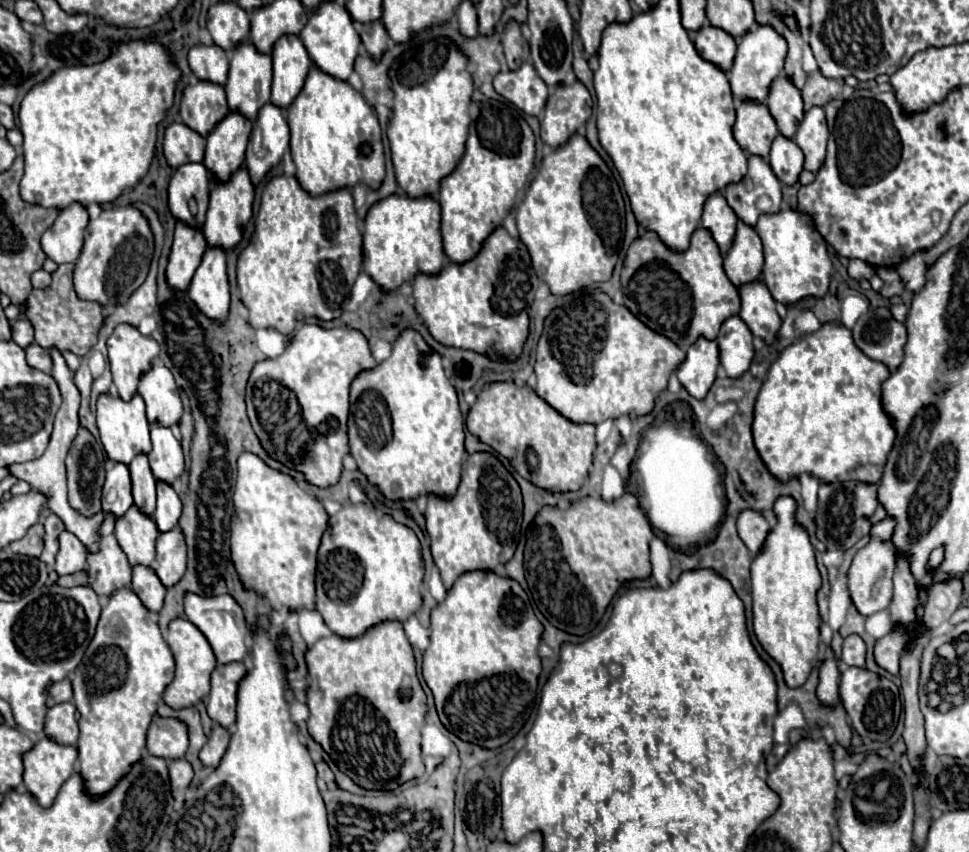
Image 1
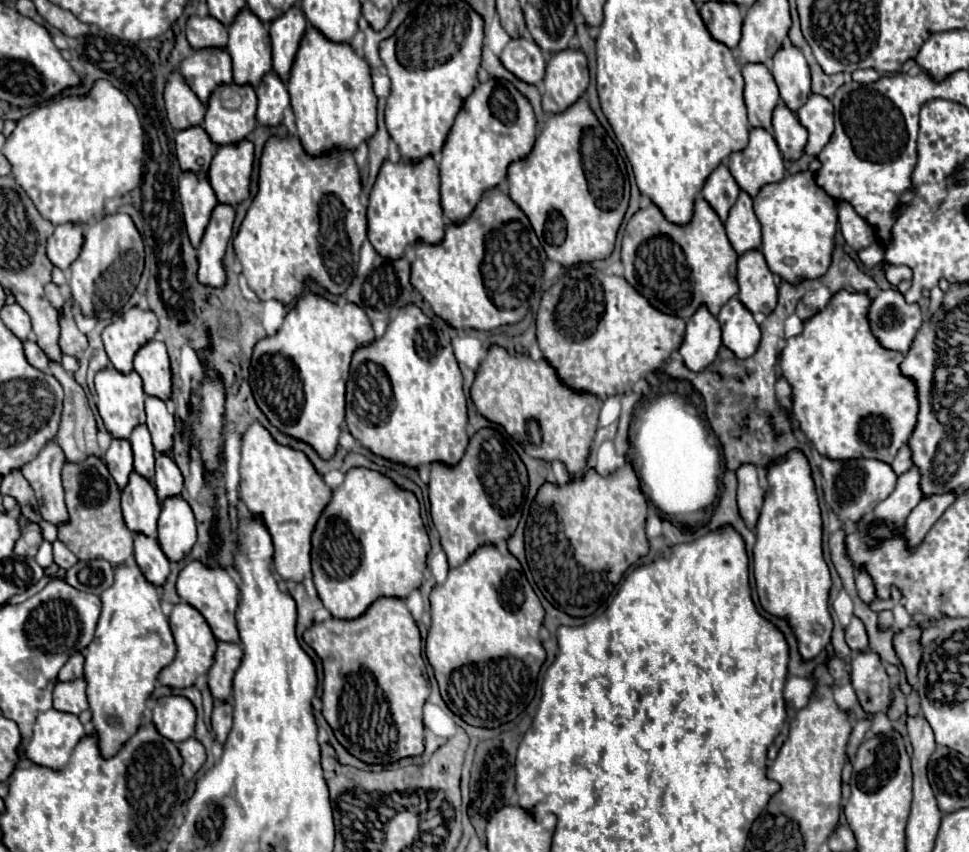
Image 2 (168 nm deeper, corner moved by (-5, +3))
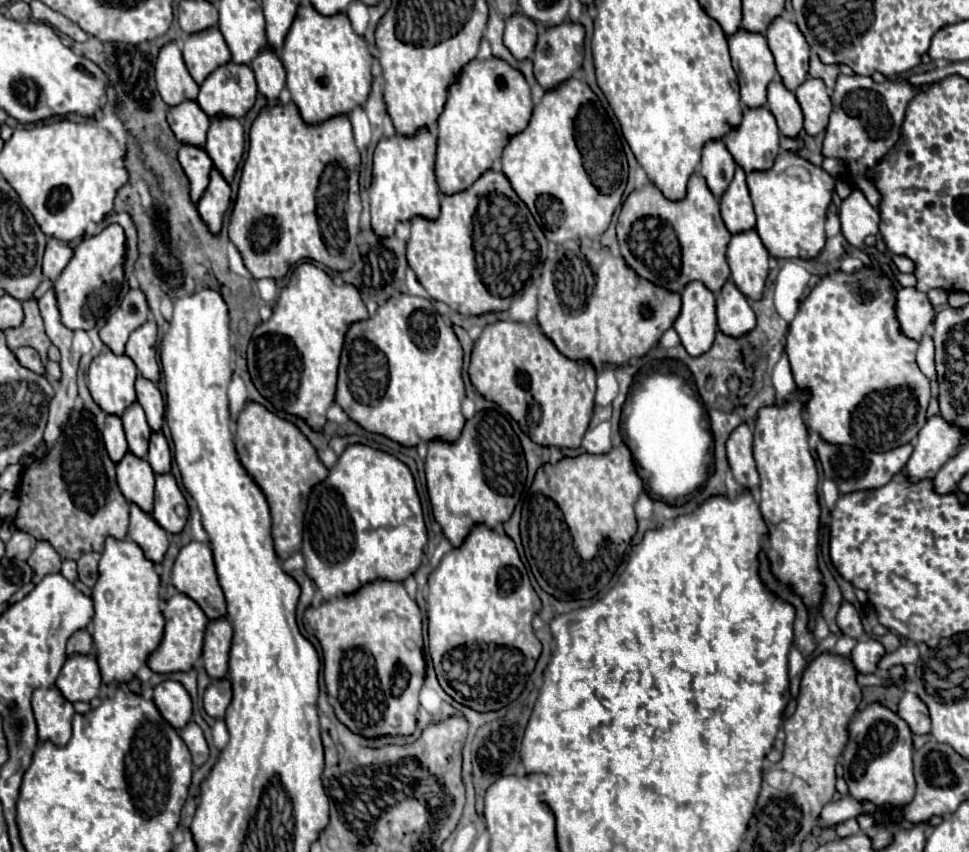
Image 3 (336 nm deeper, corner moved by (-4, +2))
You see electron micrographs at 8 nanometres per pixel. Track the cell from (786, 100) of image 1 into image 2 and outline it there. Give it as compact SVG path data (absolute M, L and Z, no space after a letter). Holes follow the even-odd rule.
M785 45L771 59L771 73L777 81L781 101L793 113L805 105L805 97L811 93L811 75L803 53L797 47Z

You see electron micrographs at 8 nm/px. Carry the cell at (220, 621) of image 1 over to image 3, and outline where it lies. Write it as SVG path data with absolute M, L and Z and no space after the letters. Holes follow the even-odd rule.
M192 540L190 544L186 544L184 548L180 548L178 552L178 558L172 566L172 584L176 586L178 592L190 596L202 610L204 614L214 620L214 618L222 618L226 616L226 600L224 600L224 592L218 584L218 576L216 576L216 568L214 568L214 562L212 562L212 552L210 552L210 546L204 544L204 542L196 542Z

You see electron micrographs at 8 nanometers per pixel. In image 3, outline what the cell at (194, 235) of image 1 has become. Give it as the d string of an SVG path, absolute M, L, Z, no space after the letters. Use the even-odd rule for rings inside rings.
M182 144L178 150L178 160L184 168L184 172L190 178L190 186L192 186L192 200L198 202L202 192L208 186L208 174L212 168L212 160L208 158L208 152L204 148L192 146L192 144Z

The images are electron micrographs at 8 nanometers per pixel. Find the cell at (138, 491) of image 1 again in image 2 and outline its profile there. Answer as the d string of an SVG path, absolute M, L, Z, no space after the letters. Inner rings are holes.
M139 425L131 437L129 443L133 447L133 457L135 457L135 471L145 477L147 481L153 481L155 473L155 451L151 445L151 437L145 425Z

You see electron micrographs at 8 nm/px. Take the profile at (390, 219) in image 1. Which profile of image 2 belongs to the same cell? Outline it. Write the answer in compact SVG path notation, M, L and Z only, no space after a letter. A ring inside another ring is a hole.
M427 157L417 165L411 165L409 161L385 161L369 195L367 219L369 241L375 251L385 259L401 259L405 255L407 245L413 245L417 241L423 241L427 245L439 245L445 237L447 223L441 209L435 159Z

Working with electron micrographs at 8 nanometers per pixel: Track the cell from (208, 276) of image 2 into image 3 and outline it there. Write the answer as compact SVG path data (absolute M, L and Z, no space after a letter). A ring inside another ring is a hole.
M212 168L210 170L210 184L198 200L198 212L214 234L220 232L222 212L226 212L228 204L230 204L230 186L224 180L224 176L216 168Z

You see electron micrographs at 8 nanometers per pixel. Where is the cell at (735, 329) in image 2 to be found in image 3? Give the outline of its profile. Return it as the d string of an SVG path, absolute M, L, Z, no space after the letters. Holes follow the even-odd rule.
M726 280L726 284L716 294L716 316L718 328L728 336L738 338L756 326L756 316L748 298L736 288L732 280Z

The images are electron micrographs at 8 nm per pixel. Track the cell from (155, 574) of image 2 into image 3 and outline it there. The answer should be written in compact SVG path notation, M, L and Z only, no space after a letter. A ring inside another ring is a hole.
M136 504L130 506L130 530L128 536L144 550L152 562L162 562L168 550L168 532Z

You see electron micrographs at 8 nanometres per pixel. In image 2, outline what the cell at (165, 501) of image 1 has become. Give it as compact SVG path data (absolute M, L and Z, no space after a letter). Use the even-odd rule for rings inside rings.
M155 455L155 489L159 501L165 501L165 497L181 495L183 491L183 475L169 455Z

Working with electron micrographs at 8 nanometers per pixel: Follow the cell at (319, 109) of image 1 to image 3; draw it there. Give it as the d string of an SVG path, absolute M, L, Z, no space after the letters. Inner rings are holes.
M302 2L286 34L280 60L286 68L286 86L292 102L300 108L306 122L318 124L336 114L348 114L356 104L364 104L372 84L372 56L362 36L352 30L344 12L334 16L320 14L312 4Z

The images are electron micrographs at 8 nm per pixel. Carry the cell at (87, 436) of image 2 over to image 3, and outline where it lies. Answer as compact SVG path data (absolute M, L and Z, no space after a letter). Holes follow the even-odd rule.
M24 300L22 308L24 308L22 324L18 328L12 328L12 330L2 330L6 336L6 344L10 350L16 350L20 346L30 346L30 348L38 350L42 360L46 362L50 338L44 332L44 322L42 322L40 312L38 312L38 302L36 300Z

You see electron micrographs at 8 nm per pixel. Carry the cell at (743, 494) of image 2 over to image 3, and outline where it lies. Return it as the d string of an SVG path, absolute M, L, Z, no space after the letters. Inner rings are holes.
M748 422L740 424L736 430L732 430L728 442L726 442L728 462L734 472L736 482L742 488L756 490L760 478L756 472L754 456L752 456L752 426Z

